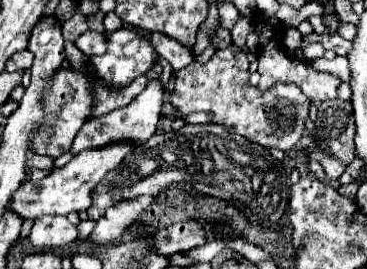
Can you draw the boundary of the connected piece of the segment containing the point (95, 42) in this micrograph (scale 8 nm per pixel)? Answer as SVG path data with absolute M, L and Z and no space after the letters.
M85 31L81 37L77 37L75 47L91 57L91 55L101 55L105 51L105 33L95 33L95 31Z

